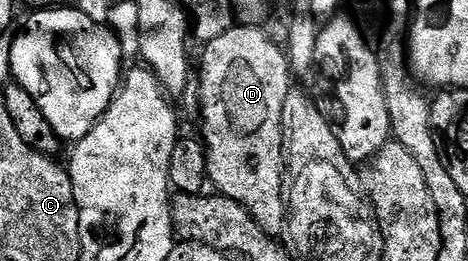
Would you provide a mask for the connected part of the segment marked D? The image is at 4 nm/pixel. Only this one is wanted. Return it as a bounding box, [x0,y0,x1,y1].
[199,24,291,239]

